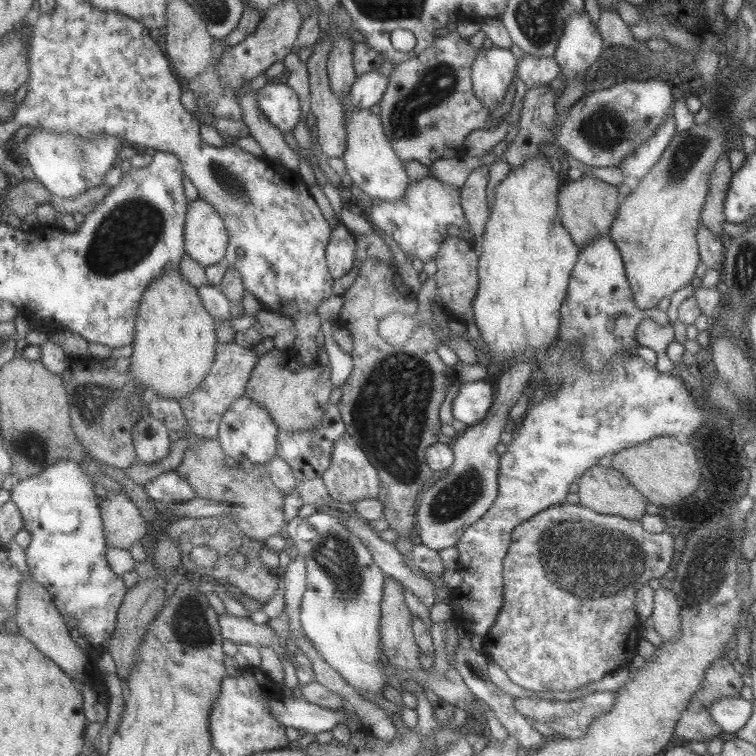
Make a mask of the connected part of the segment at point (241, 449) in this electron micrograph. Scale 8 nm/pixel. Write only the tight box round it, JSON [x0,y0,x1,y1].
[216,395,278,465]

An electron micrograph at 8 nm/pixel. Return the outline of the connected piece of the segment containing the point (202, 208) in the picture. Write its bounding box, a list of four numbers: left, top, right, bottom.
[183,200,227,266]

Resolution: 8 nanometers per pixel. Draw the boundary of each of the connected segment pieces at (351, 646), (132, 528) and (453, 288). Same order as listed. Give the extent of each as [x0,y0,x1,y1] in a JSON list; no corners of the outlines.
[[283,512,388,697],[100,491,147,550],[434,237,478,320]]

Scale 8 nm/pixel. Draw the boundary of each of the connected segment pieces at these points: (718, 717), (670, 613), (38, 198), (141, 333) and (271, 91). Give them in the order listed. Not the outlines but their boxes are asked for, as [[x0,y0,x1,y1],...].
[[709,697,752,734],[648,587,681,641],[5,179,51,219],[128,269,217,401],[256,82,301,134]]

